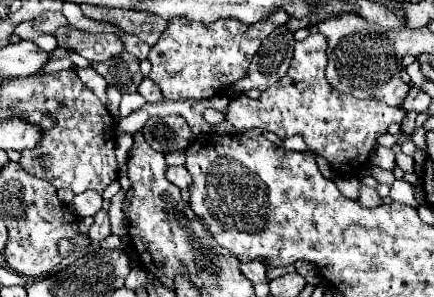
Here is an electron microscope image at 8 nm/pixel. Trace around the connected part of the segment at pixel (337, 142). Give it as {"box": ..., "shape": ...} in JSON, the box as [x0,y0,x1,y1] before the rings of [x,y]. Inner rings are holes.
{"box":[225,33,407,175],"shape":[[[315,33],[297,41],[287,75],[265,89],[259,99],[249,99],[247,95],[231,99],[225,119],[235,129],[257,127],[261,131],[273,131],[279,139],[283,135],[301,135],[307,147],[327,159],[335,171],[357,175],[367,167],[377,137],[385,135],[391,123],[401,123],[407,111],[377,103],[377,99],[355,99],[353,95],[339,93],[325,79],[325,63],[325,35]]]}

